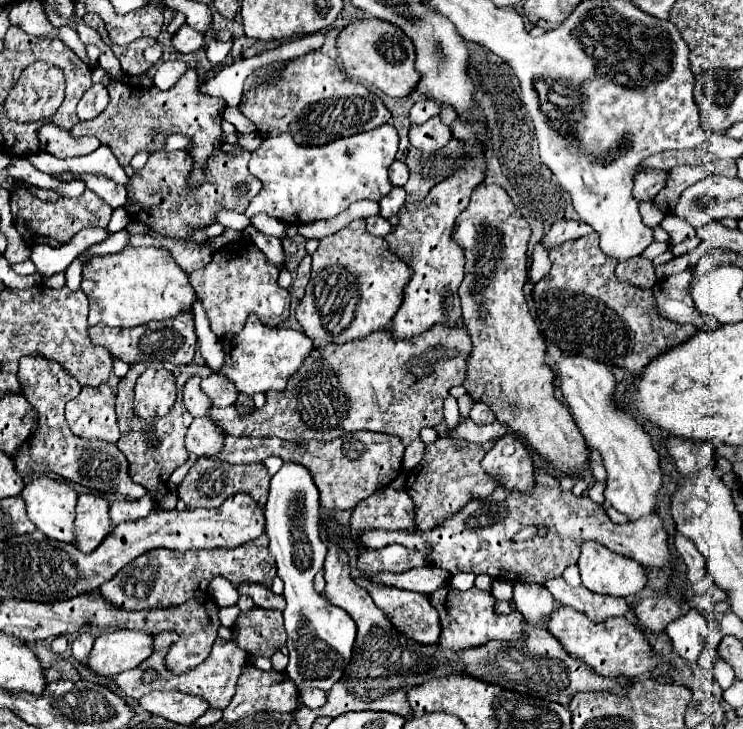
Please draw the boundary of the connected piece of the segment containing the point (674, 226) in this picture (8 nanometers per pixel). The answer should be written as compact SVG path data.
M665 215L665 219L659 225L669 229L669 235L673 241L685 241L695 235L695 229L689 223L681 221L677 215Z

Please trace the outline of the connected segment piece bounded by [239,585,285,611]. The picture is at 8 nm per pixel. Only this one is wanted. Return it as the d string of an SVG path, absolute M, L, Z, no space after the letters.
M243 585L239 587L239 593L249 595L261 609L277 609L277 611L285 609L285 599L281 595L273 595L271 591L263 589L263 585L251 585L251 587Z

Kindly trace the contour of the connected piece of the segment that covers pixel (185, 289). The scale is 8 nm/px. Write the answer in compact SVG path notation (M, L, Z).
M125 247L123 251L113 255L93 257L83 269L81 289L89 299L89 327L97 323L105 323L111 327L131 329L131 327L147 325L151 321L165 321L191 309L193 301L197 301L197 293L189 285L189 275L175 263L175 259L167 249L157 249L157 247L131 247L131 249Z

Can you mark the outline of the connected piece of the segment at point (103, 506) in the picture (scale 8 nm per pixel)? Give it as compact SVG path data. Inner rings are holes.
M81 495L77 501L77 549L91 553L101 545L101 541L113 531L109 521L109 501L97 495Z

